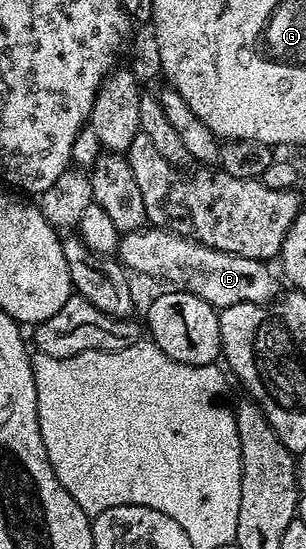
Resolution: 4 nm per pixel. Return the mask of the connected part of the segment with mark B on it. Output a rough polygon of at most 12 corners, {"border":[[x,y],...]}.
{"border":[[158,227],[120,236],[129,272],[217,309],[270,303],[262,259],[215,251]]}

